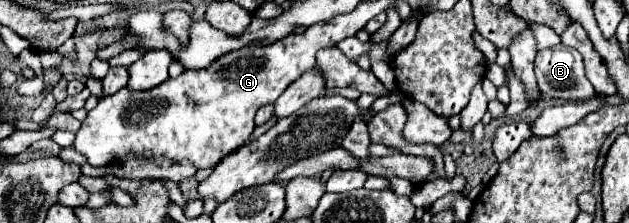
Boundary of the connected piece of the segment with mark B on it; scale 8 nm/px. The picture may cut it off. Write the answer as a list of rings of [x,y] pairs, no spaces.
[[[555,45],[551,49],[539,51],[535,57],[535,75],[543,97],[565,99],[573,103],[589,101],[595,97],[595,89],[591,87],[583,59],[579,51]]]

